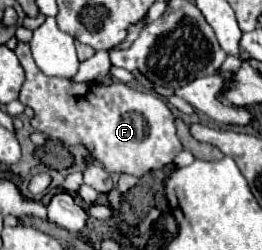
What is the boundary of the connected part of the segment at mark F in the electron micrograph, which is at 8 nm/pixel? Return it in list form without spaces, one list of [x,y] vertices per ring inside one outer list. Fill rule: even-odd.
[[[18,44],[16,56],[24,68],[26,80],[20,90],[20,102],[34,110],[32,126],[44,132],[48,138],[62,140],[66,146],[82,144],[94,148],[94,158],[110,174],[132,174],[142,178],[152,170],[160,170],[174,162],[174,156],[182,152],[180,138],[176,134],[174,114],[164,98],[154,92],[140,92],[122,82],[110,86],[102,84],[76,84],[72,80],[50,78],[36,68],[28,44]]]

